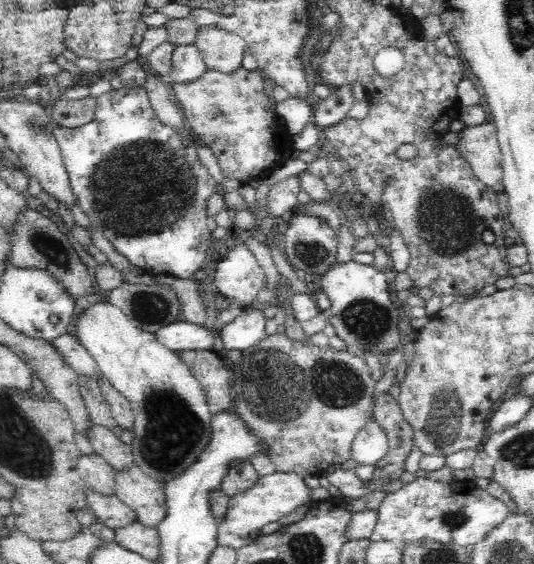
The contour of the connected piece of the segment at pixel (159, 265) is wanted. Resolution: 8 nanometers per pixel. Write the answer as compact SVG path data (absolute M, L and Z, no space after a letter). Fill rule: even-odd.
M145 87L111 88L97 98L94 119L90 123L73 129L58 127L54 134L72 193L90 217L91 226L101 231L118 253L153 277L188 279L200 267L205 267L213 236L207 228L206 203L215 192L216 183L200 162L198 145L184 145L178 132L158 120Z

